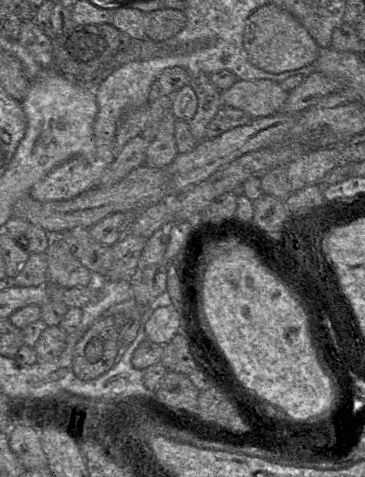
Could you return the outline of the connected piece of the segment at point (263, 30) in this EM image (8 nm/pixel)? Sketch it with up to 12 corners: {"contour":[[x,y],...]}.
{"contour":[[274,4],[247,19],[252,65],[281,74],[311,65],[319,47]]}

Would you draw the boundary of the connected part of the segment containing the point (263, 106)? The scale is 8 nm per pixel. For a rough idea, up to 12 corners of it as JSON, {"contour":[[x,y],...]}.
{"contour":[[237,80],[221,106],[252,119],[282,111],[288,92],[271,80]]}

